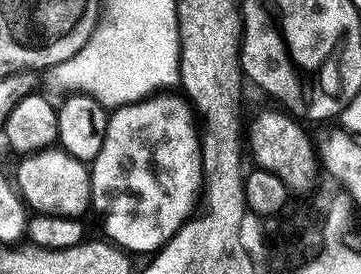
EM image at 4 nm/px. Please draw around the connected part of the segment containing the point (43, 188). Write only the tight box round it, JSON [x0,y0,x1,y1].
[16,146,91,217]

